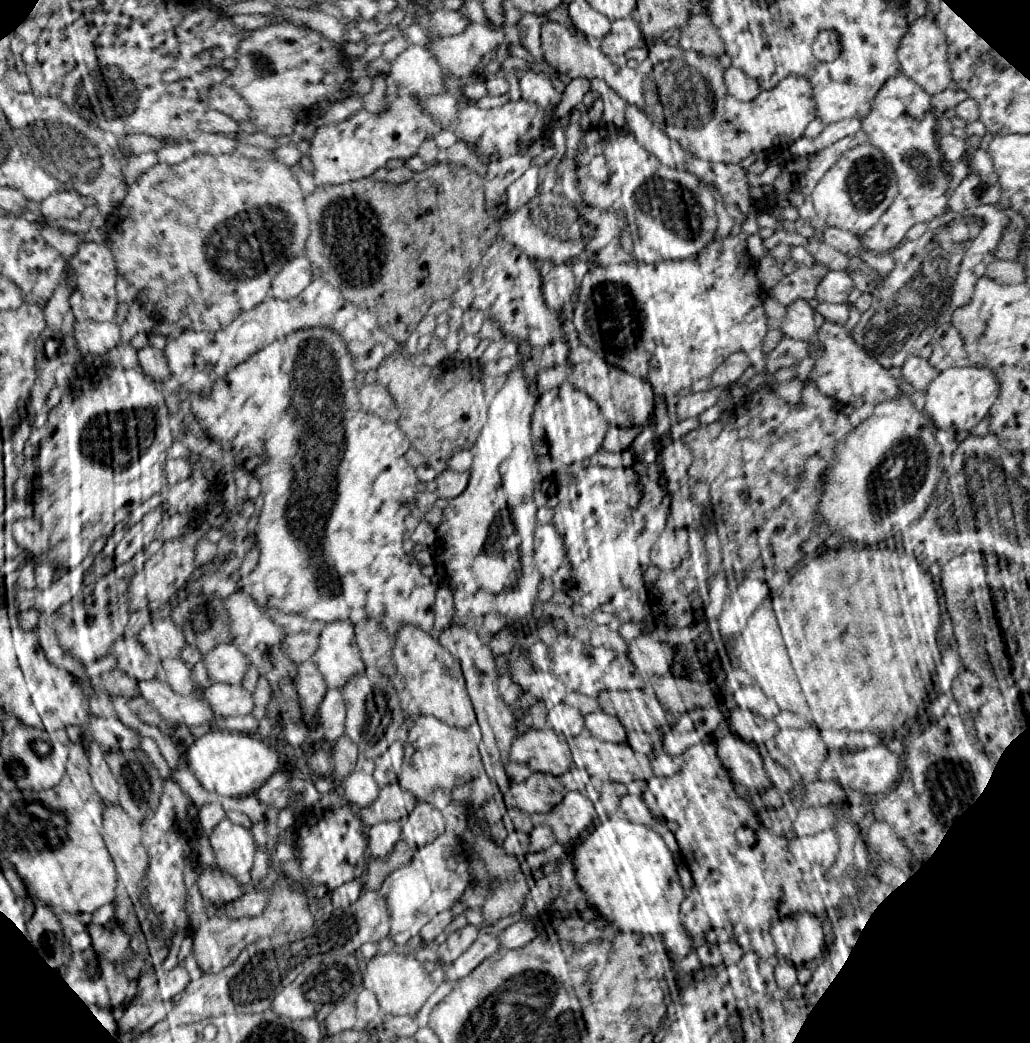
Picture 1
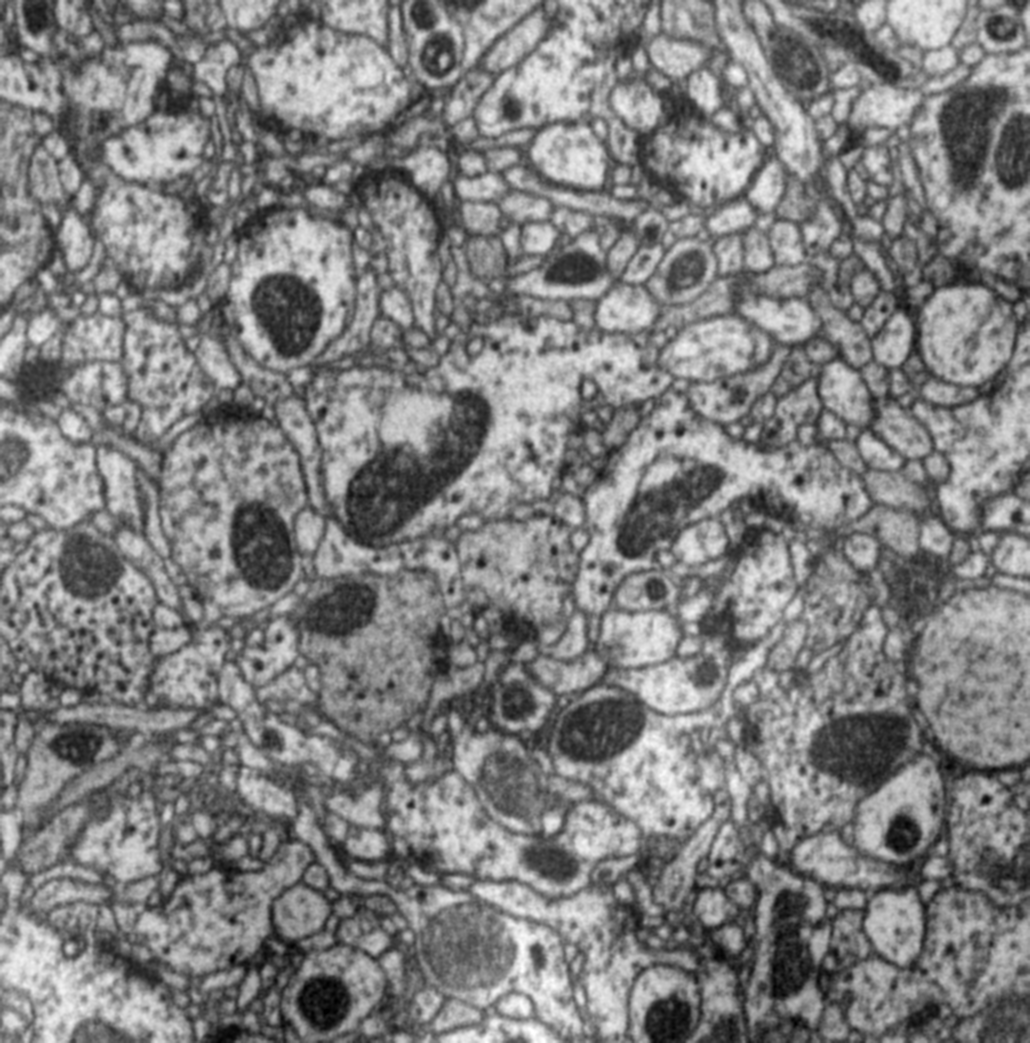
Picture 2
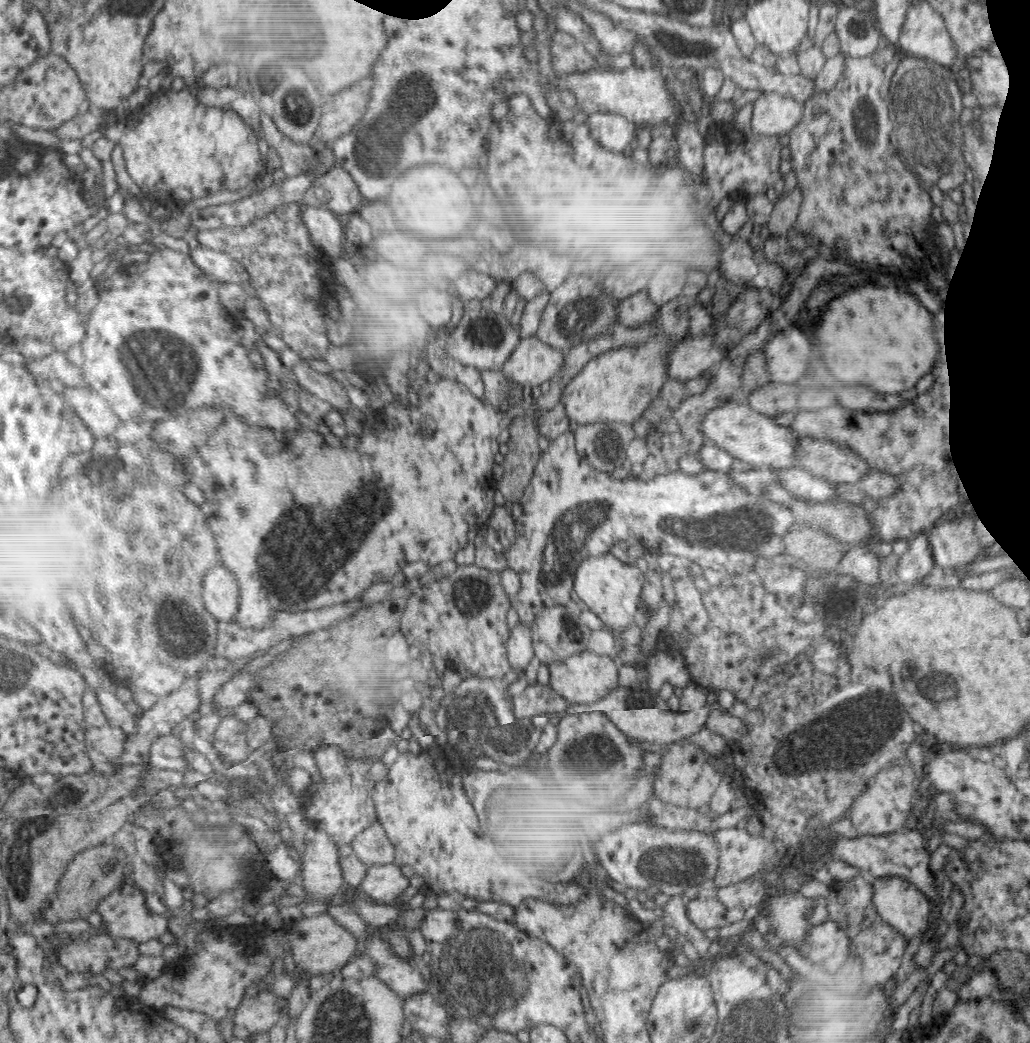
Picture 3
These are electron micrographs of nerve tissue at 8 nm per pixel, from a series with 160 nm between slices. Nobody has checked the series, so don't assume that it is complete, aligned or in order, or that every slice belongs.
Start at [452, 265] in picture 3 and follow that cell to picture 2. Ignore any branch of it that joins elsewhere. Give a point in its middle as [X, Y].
[521, 207]

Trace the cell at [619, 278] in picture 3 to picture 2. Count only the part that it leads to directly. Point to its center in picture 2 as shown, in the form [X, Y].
[729, 250]

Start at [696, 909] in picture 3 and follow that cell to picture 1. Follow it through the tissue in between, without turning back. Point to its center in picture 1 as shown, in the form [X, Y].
[836, 287]

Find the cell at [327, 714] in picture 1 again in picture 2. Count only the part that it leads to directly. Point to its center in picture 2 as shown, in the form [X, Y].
[643, 265]

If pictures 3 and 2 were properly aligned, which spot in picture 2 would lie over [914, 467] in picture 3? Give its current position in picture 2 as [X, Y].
[989, 466]

